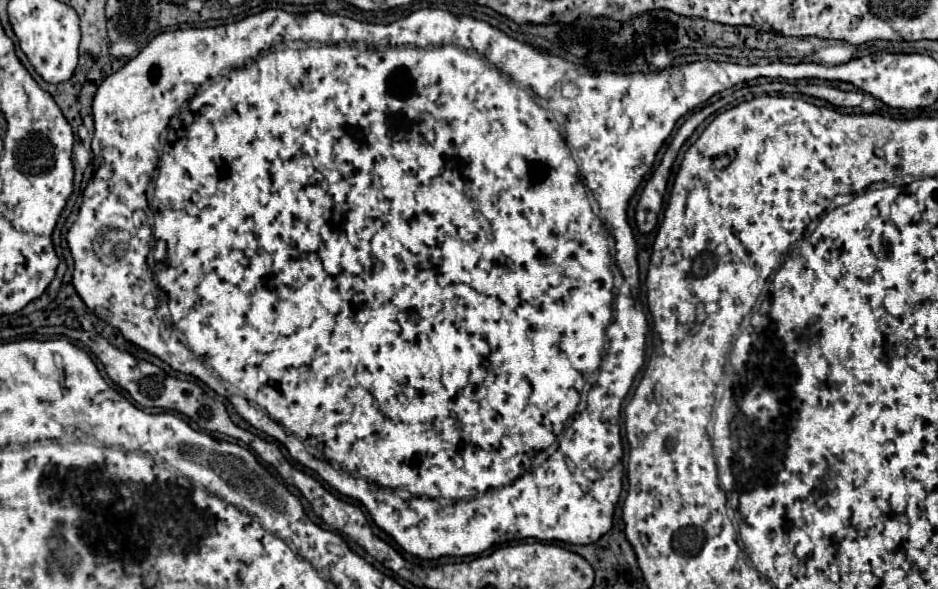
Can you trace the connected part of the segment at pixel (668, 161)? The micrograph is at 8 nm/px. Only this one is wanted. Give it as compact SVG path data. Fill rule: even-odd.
M719 100L715 104L709 104L697 112L693 112L683 124L681 128L677 130L677 134L673 136L661 164L657 166L657 170L653 172L653 176L649 178L649 182L645 184L643 192L641 192L641 198L639 198L639 204L637 204L637 212L635 212L635 220L637 220L637 226L641 232L651 232L655 226L657 226L657 220L659 220L659 214L661 214L661 208L663 208L663 196L667 192L667 180L669 180L669 174L671 174L671 166L681 150L681 146L685 144L685 140L693 134L693 130L707 118L711 116L713 112L717 112L725 102Z

